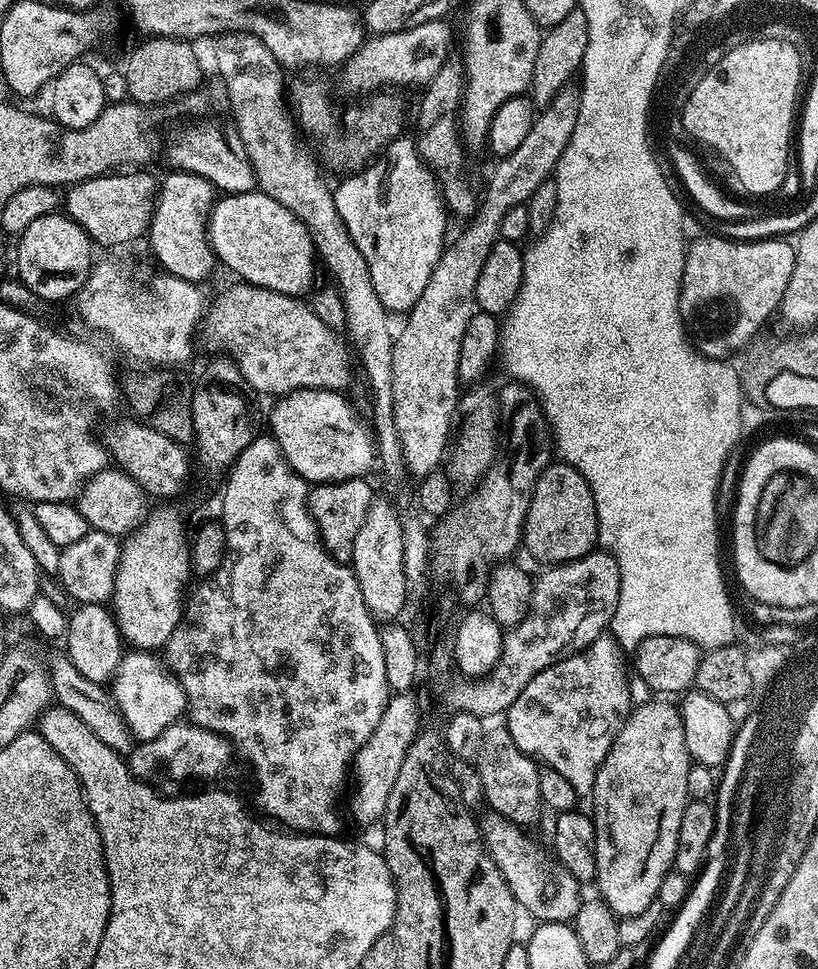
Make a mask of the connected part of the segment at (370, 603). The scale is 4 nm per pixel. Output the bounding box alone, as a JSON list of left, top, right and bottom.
[350,503,409,622]

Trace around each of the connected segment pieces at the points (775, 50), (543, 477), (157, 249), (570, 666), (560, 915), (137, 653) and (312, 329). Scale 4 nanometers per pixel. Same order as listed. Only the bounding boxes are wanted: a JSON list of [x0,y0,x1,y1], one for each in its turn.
[[688,39,802,196],[523,464,599,566],[146,170,218,282],[506,634,632,798],[479,811,582,924],[114,650,188,741],[210,282,354,398]]

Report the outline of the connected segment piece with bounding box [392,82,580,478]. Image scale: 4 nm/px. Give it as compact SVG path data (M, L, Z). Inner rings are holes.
M569 82L554 94L552 101L543 109L544 112L535 117L530 126L530 134L514 150L514 154L501 156L495 161L496 169L488 180L488 189L483 189L482 199L475 205L472 221L464 228L464 233L456 241L449 243L440 254L440 260L434 266L434 274L430 274L430 282L426 282L426 290L422 290L422 298L414 302L414 306L406 313L408 320L404 329L397 331L392 345L392 385L394 386L394 426L398 430L398 438L404 455L404 466L416 478L423 478L435 473L441 467L450 447L450 437L454 432L456 405L462 395L462 381L458 374L458 350L462 350L462 334L466 334L466 326L470 318L478 310L476 306L476 287L478 274L482 274L482 266L486 263L486 254L490 254L492 245L500 239L502 218L506 218L514 206L527 204L528 199L542 186L542 182L553 179L556 163L562 158L570 138L574 134L574 122L578 122L580 109L580 90L575 83Z

